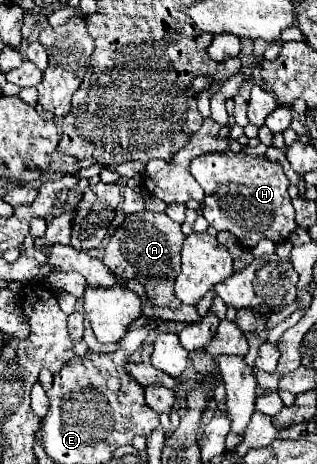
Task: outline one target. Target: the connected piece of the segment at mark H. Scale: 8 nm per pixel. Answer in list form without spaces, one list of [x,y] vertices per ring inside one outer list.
[[[206,153],[192,161],[190,171],[194,179],[202,185],[206,197],[202,203],[202,215],[216,231],[232,233],[242,247],[252,249],[260,239],[270,239],[272,243],[282,243],[296,229],[294,207],[290,203],[288,185],[290,181],[284,175],[284,169],[278,161],[270,161],[266,155],[240,155],[240,153]]]

